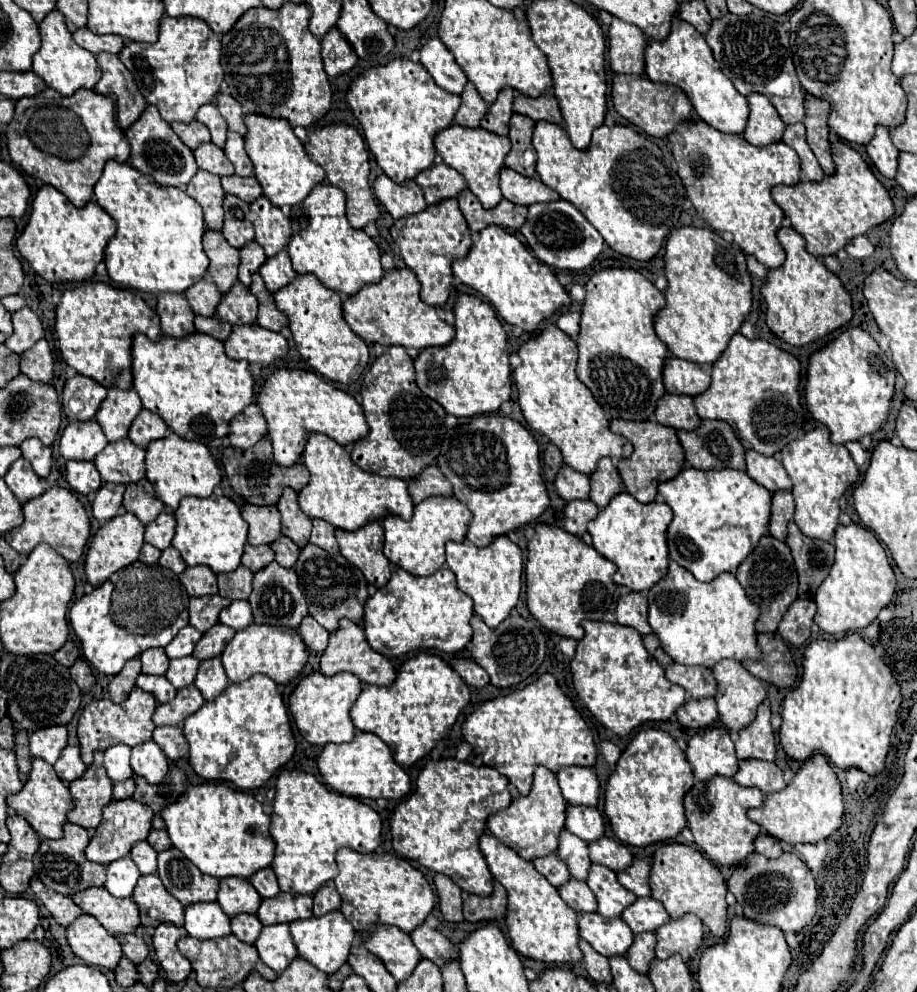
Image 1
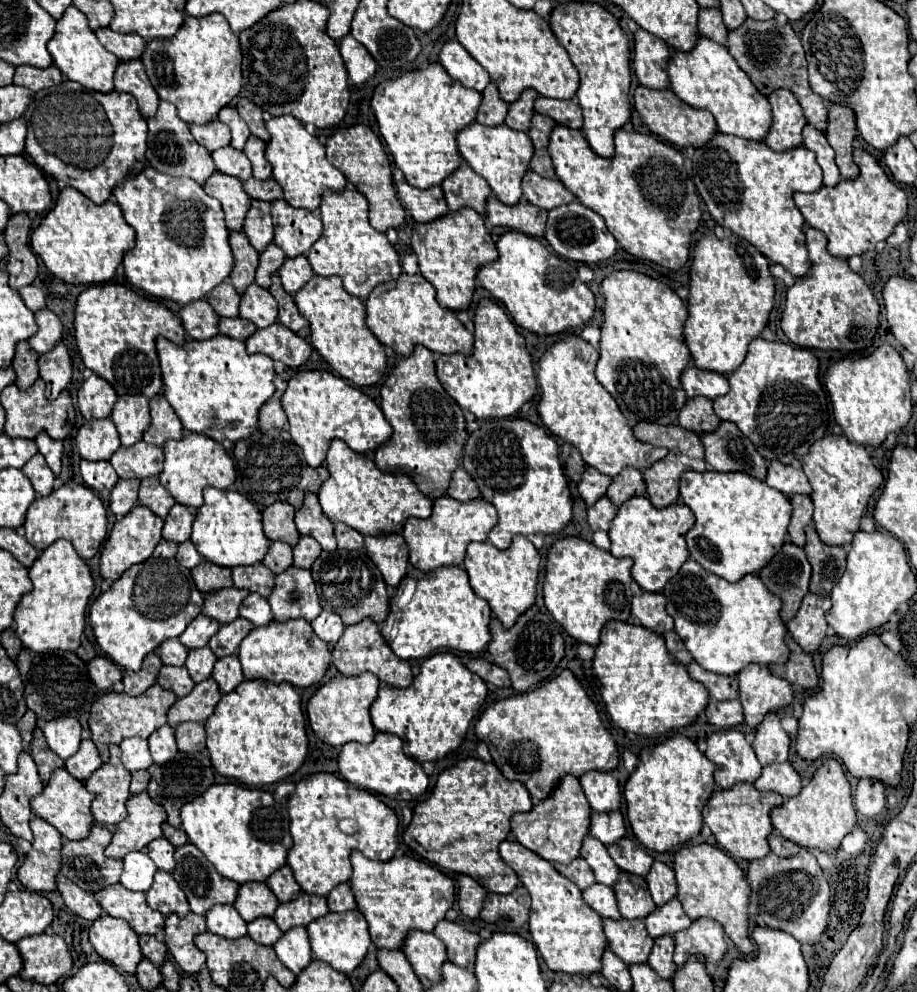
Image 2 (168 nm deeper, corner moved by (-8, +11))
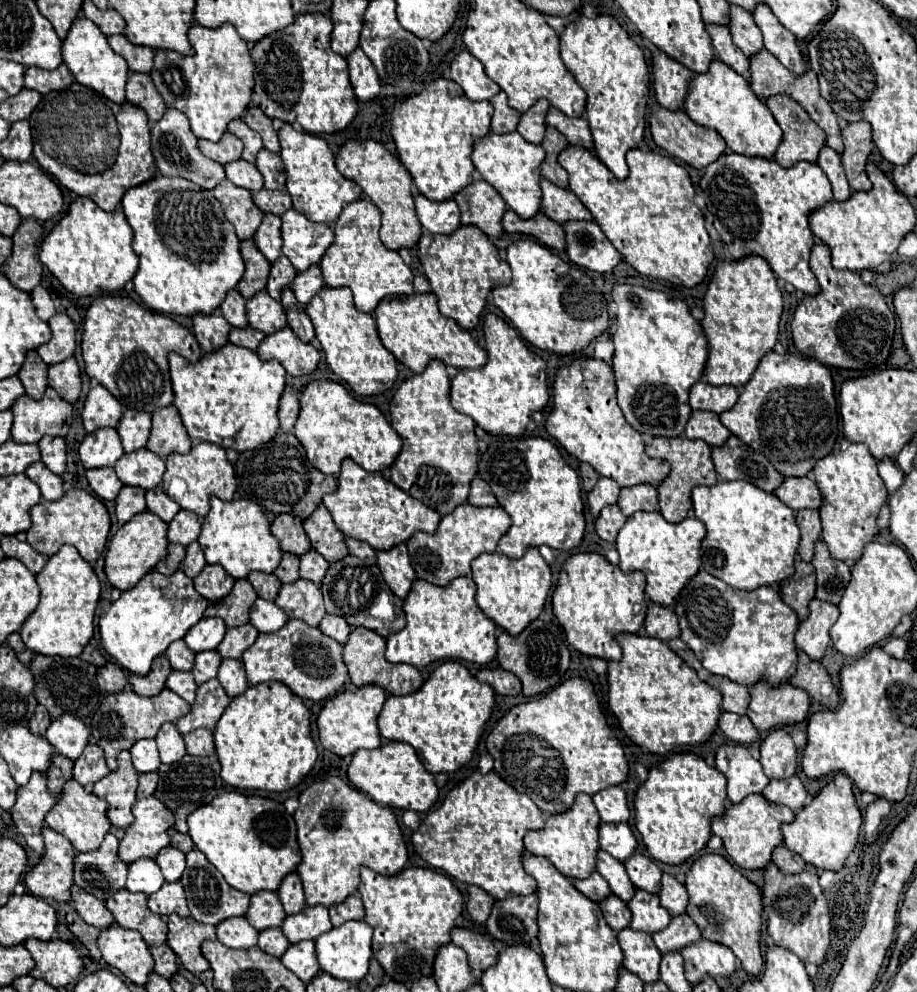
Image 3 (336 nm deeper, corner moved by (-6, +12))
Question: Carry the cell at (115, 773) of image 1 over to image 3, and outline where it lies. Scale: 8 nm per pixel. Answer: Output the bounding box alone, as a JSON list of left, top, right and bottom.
[129,739,161,773]

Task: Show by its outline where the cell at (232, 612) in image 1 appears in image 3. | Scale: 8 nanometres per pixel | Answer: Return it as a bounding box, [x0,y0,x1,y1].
[249,599,287,633]

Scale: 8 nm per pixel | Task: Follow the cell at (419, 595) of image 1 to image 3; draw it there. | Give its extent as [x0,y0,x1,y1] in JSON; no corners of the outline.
[387,577,497,669]

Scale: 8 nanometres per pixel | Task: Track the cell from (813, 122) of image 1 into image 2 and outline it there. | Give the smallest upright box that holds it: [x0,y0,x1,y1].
[825,104,859,180]

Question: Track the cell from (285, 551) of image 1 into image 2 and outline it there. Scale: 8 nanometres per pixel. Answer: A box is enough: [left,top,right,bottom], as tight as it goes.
[293,536,321,568]

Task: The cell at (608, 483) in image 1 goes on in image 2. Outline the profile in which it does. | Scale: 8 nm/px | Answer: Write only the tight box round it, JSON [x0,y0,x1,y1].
[607,468,645,506]

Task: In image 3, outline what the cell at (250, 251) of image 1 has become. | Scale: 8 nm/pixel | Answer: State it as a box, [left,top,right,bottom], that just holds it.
[267,255,295,299]

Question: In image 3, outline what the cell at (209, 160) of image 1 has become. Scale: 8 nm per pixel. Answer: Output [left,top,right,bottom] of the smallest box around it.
[223,159,263,191]

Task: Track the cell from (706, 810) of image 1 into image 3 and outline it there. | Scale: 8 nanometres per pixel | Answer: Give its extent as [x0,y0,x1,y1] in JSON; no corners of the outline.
[711,795,793,869]

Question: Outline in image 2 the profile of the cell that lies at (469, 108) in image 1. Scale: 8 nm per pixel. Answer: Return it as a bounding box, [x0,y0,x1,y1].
[477,82,509,126]

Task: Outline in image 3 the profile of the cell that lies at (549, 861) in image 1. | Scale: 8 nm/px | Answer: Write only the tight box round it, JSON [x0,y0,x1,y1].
[573,871,611,901]

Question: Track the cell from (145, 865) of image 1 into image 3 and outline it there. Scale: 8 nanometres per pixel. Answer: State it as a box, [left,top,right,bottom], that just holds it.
[155,845,185,881]

